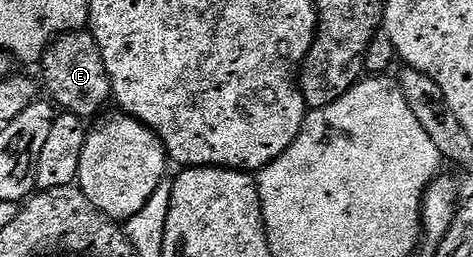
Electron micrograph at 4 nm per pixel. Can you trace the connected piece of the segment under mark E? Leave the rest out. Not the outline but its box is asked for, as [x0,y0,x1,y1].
[45,29,113,120]

